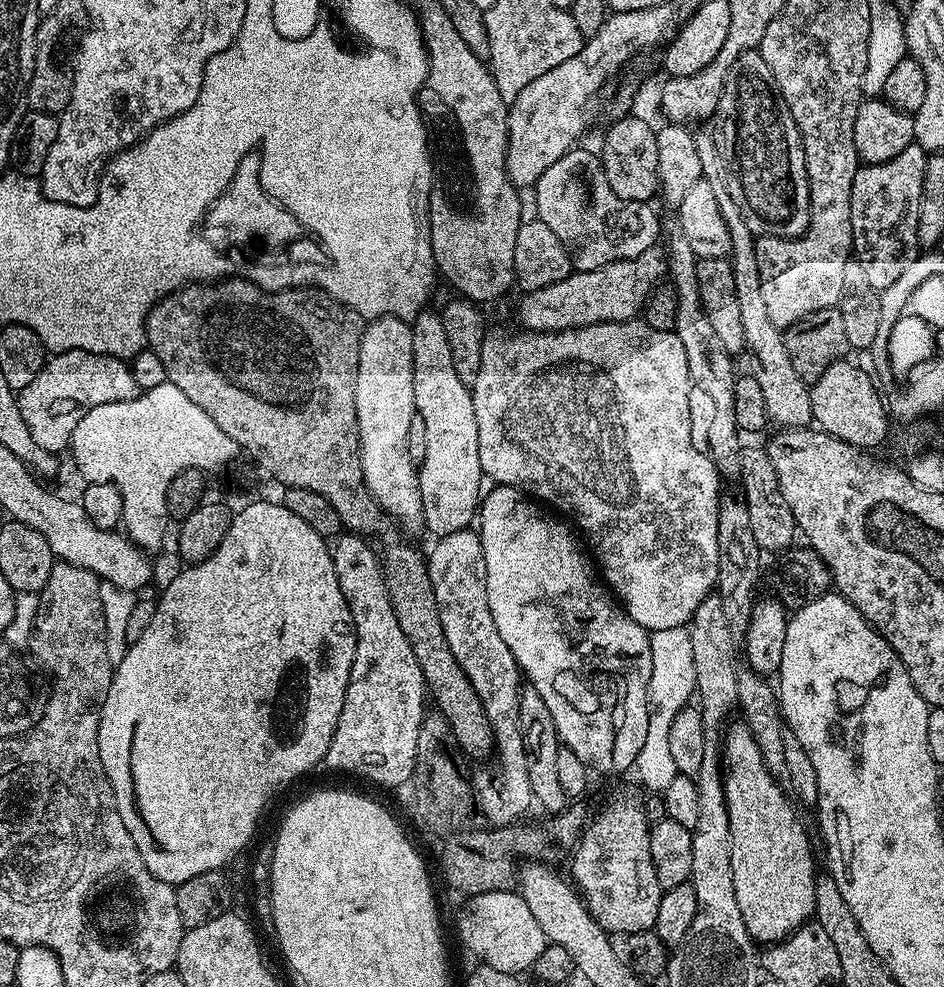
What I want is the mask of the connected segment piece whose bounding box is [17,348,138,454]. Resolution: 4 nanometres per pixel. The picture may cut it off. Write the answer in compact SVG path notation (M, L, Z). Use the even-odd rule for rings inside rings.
M75 348L49 355L42 370L38 370L38 378L34 378L30 386L19 389L17 404L34 442L42 450L60 454L63 448L65 451L71 445L74 426L78 426L78 422L82 422L82 418L94 410L94 406L133 400L137 395L135 376L125 361L117 356Z

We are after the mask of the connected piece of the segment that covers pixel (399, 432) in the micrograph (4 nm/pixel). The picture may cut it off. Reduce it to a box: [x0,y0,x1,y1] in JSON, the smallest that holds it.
[354,316,424,533]

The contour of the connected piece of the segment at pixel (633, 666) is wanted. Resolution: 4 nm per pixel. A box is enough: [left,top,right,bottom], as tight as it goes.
[478,484,652,773]

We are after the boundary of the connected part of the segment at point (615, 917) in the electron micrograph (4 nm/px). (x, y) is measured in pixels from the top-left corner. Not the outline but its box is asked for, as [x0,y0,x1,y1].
[571,811,662,938]

